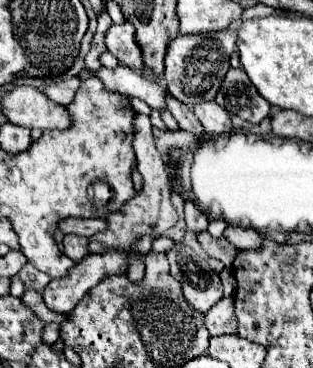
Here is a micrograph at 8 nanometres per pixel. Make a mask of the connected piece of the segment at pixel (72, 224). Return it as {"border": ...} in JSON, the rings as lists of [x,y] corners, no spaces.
{"border":[[[63,219],[59,223],[59,229],[63,233],[73,233],[73,235],[85,235],[85,237],[93,237],[97,231],[105,231],[107,223],[103,219]]]}

